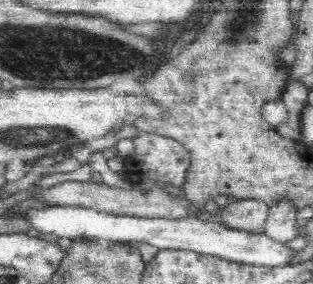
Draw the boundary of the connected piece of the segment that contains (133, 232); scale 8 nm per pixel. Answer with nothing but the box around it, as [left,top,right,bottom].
[24,206,296,267]

